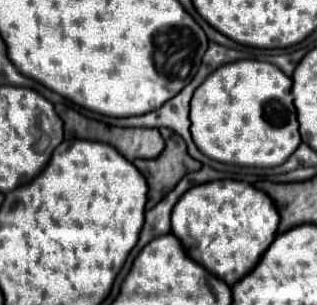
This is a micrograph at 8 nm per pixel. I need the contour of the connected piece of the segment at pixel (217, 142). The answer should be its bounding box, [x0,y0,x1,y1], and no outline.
[191,61,299,167]

